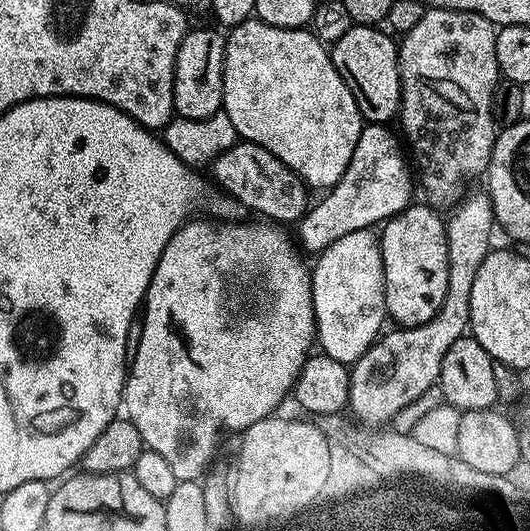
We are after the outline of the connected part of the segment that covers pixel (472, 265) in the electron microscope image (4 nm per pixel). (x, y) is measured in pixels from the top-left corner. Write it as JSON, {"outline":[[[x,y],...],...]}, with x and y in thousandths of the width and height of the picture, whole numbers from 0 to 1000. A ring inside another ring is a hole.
{"outline":[[[894,360],[883,365],[847,405],[842,416],[842,460],[845,461],[845,552],[838,574],[826,584],[815,605],[781,616],[751,616],[736,627],[726,625],[702,648],[660,695],[657,766],[670,785],[698,804],[721,804],[755,780],[766,766],[789,753],[817,723],[832,712],[836,674],[855,644],[874,637],[887,614],[891,535],[898,512],[911,497],[913,484],[928,471],[928,439],[936,435],[932,390],[923,365],[915,360]]]}

